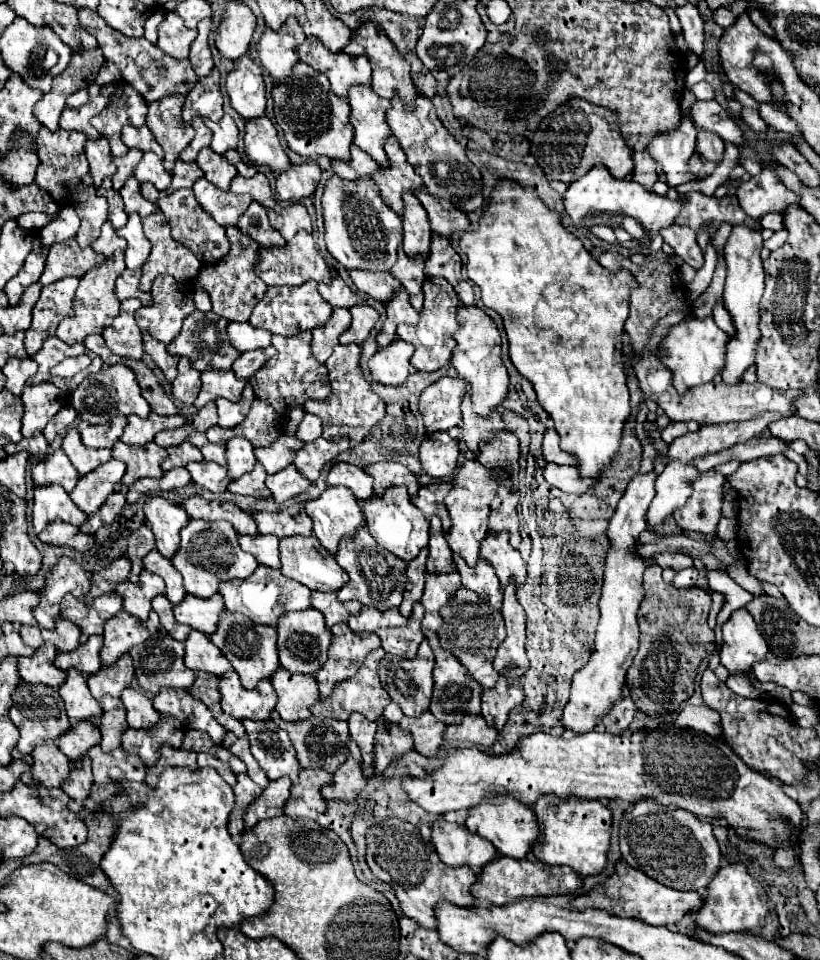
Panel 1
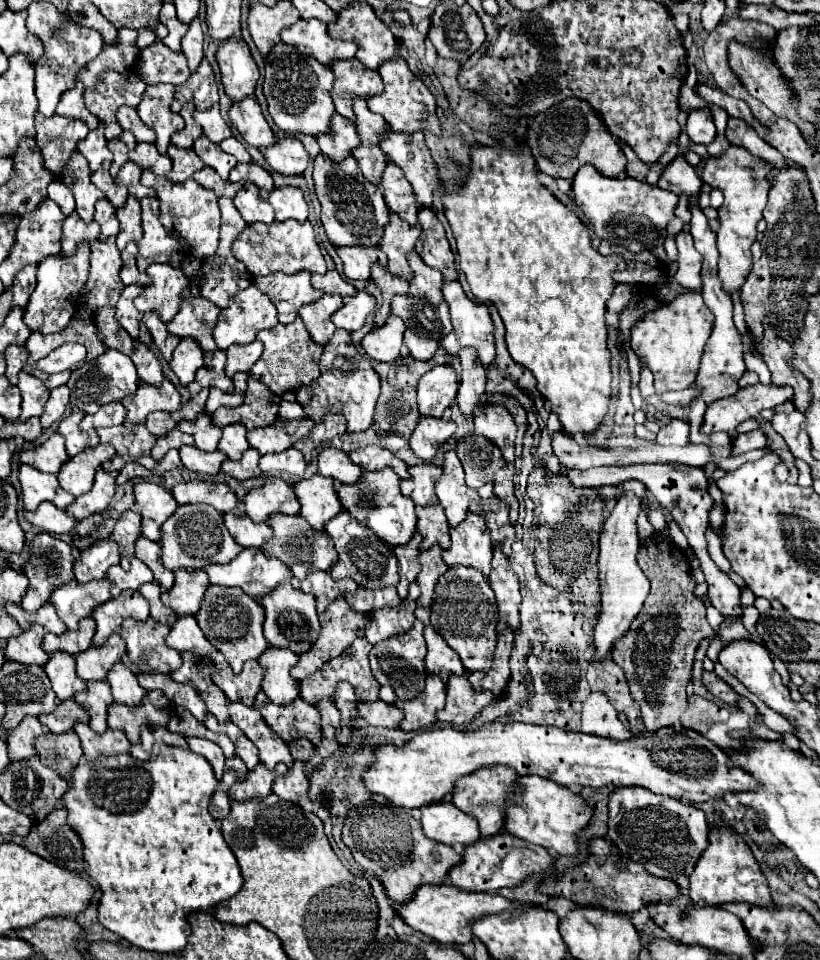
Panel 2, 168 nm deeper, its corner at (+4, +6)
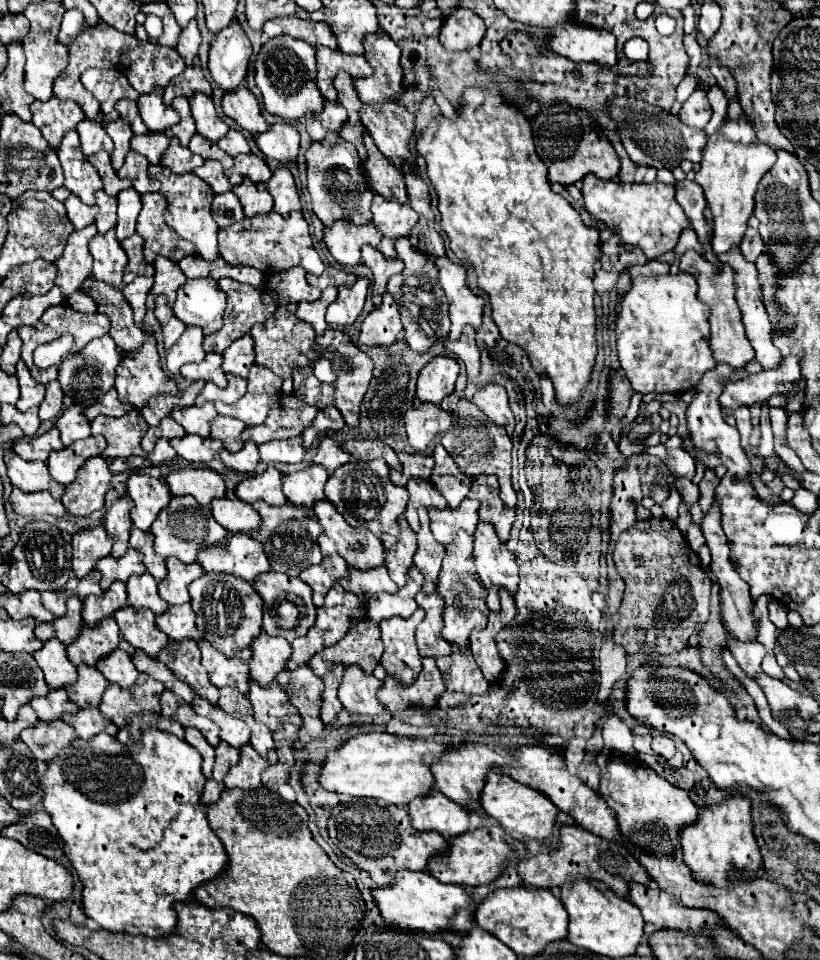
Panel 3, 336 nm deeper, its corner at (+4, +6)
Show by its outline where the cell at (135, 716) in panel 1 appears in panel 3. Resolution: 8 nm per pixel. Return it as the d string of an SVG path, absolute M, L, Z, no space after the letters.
M115 649L115 653L111 653L111 657L107 657L107 661L99 661L97 669L105 675L105 679L109 683L119 685L121 689L133 687L139 677L131 657L121 649Z

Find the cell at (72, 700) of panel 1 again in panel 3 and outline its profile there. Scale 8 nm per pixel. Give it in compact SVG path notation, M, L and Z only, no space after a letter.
M45 641L43 649L33 653L37 665L45 673L45 681L51 689L61 689L77 679L77 667L67 659L65 645L61 641Z

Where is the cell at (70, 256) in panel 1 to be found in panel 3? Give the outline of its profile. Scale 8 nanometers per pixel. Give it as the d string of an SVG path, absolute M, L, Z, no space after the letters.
M71 195L71 197L65 201L65 207L67 207L67 217L69 217L69 221L73 223L73 229L85 229L87 225L91 225L91 223L95 221L97 209L85 205L85 203L79 201L79 197L75 197L75 195Z

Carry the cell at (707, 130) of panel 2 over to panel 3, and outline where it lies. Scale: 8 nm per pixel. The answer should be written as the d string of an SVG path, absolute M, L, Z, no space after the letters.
M695 89L693 95L683 103L679 119L695 129L705 129L705 125L711 119L711 105L701 89Z

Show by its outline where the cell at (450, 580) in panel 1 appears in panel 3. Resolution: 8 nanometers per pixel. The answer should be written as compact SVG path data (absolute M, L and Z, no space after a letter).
M419 509L419 521L421 521L421 529L417 533L419 545L417 545L413 563L423 573L423 579L425 579L423 593L431 595L437 589L437 575L441 571L441 561L445 557L445 545L435 541L429 529L429 515L425 509Z

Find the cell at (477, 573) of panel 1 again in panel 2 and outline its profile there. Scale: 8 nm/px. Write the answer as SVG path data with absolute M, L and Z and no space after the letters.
M467 513L461 525L449 529L451 545L443 549L443 561L447 565L471 565L485 575L491 571L491 539L485 521L477 513Z

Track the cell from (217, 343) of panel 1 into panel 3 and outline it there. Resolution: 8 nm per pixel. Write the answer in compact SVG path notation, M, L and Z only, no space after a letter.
M187 281L177 293L173 313L187 327L197 325L205 335L215 333L223 325L225 297L217 281Z

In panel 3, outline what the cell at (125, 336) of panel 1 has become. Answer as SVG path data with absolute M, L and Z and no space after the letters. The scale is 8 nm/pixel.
M135 277L133 283L123 285L123 289L121 289L125 299L129 301L133 313L135 313L135 323L137 325L145 317L145 299L147 299L147 293L149 293L151 285L153 285L153 279L149 279L149 277Z

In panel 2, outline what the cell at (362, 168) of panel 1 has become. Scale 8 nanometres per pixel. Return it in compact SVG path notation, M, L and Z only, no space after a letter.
M333 113L331 117L331 133L319 135L317 141L319 141L321 153L335 163L343 161L361 143L355 131L355 125L345 117L341 117L339 113Z

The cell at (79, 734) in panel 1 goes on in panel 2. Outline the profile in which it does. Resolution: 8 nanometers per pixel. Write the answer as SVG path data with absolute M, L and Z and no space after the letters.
M59 701L59 705L55 707L55 713L47 713L43 717L39 717L39 721L43 725L47 725L53 733L65 733L69 729L73 729L75 723L87 723L89 717L85 713L85 709L75 701Z

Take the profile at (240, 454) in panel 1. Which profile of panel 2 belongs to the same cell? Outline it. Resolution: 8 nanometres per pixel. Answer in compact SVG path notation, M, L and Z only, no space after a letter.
M233 423L223 427L223 437L219 439L219 451L223 451L231 461L239 461L247 445L247 429L241 423Z

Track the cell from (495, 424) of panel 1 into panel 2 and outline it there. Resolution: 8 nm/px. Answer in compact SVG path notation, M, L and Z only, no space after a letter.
M473 349L459 351L463 381L457 393L457 405L465 417L473 417L475 405L485 401L485 369Z

